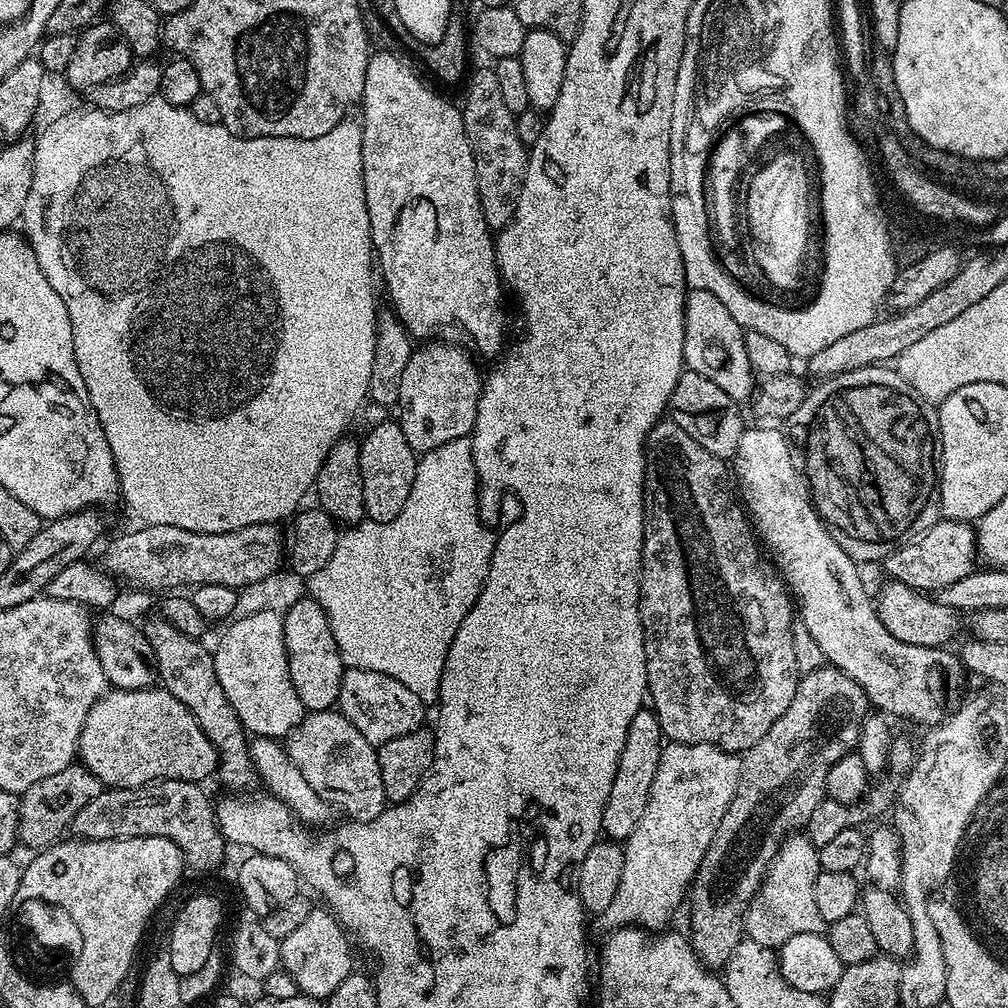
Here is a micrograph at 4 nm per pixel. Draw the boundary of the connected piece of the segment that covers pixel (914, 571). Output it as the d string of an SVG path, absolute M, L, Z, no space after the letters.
M941 518L921 536L884 557L882 567L889 572L892 580L900 580L906 586L932 594L966 577L977 567L976 560L978 564L973 525L963 520Z

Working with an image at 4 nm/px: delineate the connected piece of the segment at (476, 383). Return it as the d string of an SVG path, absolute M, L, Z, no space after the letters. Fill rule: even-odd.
M440 342L421 343L402 373L398 423L402 434L406 434L406 442L410 442L418 454L446 446L446 442L454 442L454 438L471 436L478 414L482 372L472 361L473 353L467 347L436 343Z

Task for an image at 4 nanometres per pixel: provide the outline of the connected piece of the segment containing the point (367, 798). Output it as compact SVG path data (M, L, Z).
M339 710L308 712L304 721L288 733L286 747L294 766L302 770L302 778L321 798L339 811L341 808L349 821L365 824L384 812L388 799L382 790L377 749Z

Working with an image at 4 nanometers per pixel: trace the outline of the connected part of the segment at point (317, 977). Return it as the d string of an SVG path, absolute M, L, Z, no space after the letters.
M313 907L312 913L285 940L280 941L280 968L298 982L301 993L321 1002L327 1001L342 981L354 971L349 937L339 920L327 907Z

